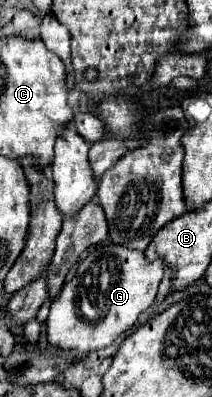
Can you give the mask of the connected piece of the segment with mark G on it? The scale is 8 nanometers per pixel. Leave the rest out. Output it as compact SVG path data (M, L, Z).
M116 243L94 247L80 261L72 281L62 287L60 295L50 305L46 321L48 341L62 349L76 349L80 355L108 347L152 305L160 281L162 259L148 263L144 251L132 251Z

